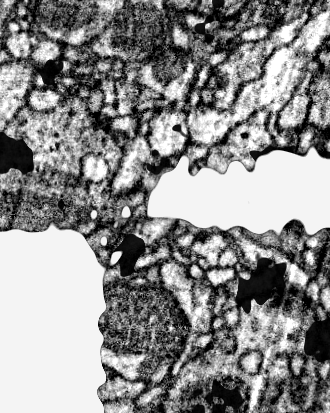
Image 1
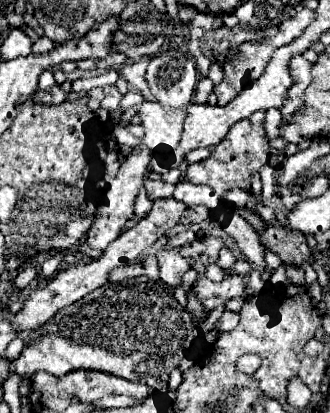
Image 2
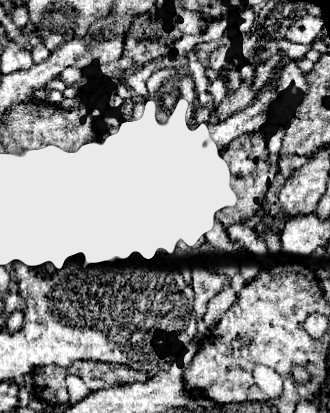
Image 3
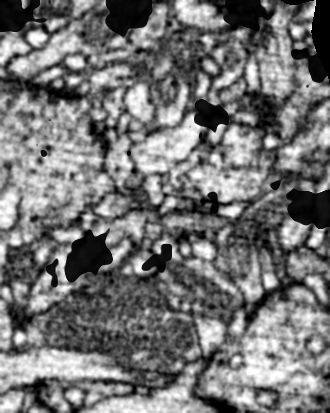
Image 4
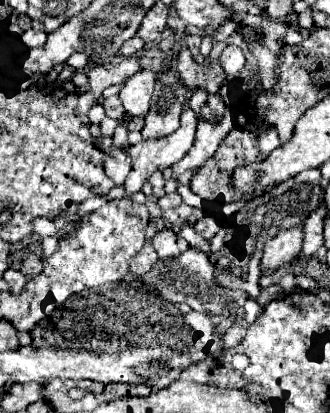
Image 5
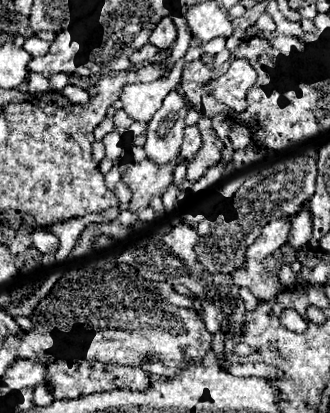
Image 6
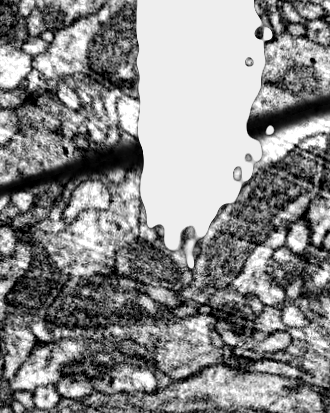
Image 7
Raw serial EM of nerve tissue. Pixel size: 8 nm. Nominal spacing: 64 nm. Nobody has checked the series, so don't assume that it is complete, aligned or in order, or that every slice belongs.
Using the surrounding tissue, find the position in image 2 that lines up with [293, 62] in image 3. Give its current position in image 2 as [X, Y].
[293, 49]

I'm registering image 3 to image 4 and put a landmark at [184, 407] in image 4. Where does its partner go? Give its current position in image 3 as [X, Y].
[184, 391]

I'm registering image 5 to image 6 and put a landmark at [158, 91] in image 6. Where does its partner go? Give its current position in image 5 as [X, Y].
[151, 76]

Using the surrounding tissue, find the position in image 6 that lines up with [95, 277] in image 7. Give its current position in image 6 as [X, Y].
[88, 273]

